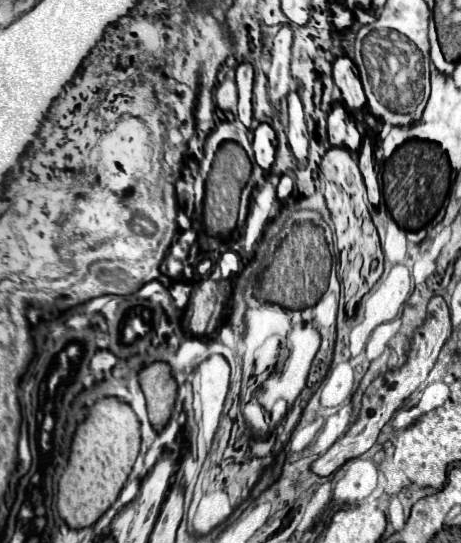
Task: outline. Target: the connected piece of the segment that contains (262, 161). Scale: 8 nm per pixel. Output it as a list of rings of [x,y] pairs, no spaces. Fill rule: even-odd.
[[[260,123],[254,131],[254,163],[268,171],[274,165],[276,135],[268,123]]]

